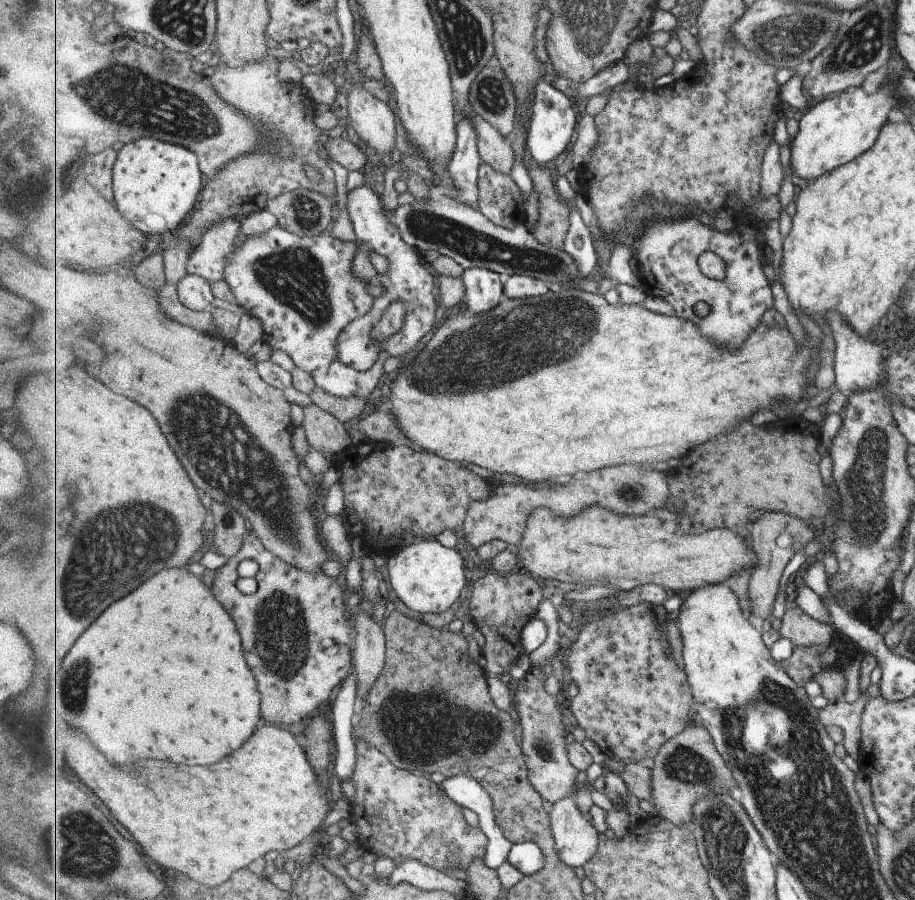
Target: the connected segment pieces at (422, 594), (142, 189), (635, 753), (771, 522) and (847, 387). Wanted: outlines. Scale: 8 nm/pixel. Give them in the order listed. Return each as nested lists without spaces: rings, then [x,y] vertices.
[[[435,538],[417,540],[407,546],[400,546],[389,558],[389,580],[397,597],[411,610],[425,614],[445,612],[460,602],[467,586],[465,562],[454,548],[445,548]]]
[[[140,138],[118,151],[114,166],[115,204],[133,227],[145,234],[165,234],[183,224],[187,214],[199,206],[203,173],[197,154],[186,146]]]
[[[643,602],[643,604],[635,604],[635,606],[625,608],[618,603],[614,605],[610,611],[604,614],[598,613],[601,617],[600,620],[586,624],[578,635],[577,640],[572,643],[569,648],[568,669],[571,677],[578,686],[579,692],[575,698],[570,698],[568,707],[576,720],[580,722],[579,725],[584,730],[586,736],[592,739],[605,755],[616,756],[617,758],[621,758],[621,760],[629,758],[629,760],[639,762],[643,760],[643,758],[655,758],[657,753],[660,752],[661,746],[668,743],[673,737],[681,734],[683,730],[687,730],[687,726],[689,726],[691,722],[695,722],[695,720],[699,721],[694,696],[688,684],[686,670],[683,670],[683,668],[675,662],[675,658],[671,658],[671,646],[669,646],[669,642],[665,640],[665,634],[657,628],[653,605],[654,604]]]
[[[766,512],[761,513],[757,517],[757,525],[755,526],[756,535],[751,538],[753,550],[759,558],[757,566],[752,572],[752,578],[749,584],[749,598],[753,602],[751,606],[751,616],[759,617],[762,620],[770,620],[777,612],[773,610],[775,598],[779,592],[779,582],[783,578],[785,566],[789,564],[789,560],[803,550],[806,544],[809,544],[815,536],[819,536],[817,532],[821,530],[813,530],[813,526],[809,522],[782,512]]]
[[[831,312],[825,316],[825,320],[831,330],[833,337],[833,344],[835,348],[833,370],[834,370],[834,384],[833,387],[839,390],[841,394],[847,396],[850,392],[859,392],[859,390],[871,390],[875,388],[879,382],[883,382],[885,374],[883,374],[884,352],[880,346],[865,340],[864,336],[859,336],[857,332],[853,332],[853,328],[849,328],[849,324],[845,322],[845,318],[841,318],[839,314]]]

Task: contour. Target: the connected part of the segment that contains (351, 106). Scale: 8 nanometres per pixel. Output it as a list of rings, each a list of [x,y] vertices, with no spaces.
[[[355,82],[347,94],[350,126],[379,156],[392,154],[396,158],[397,118],[390,103],[383,102],[373,92],[363,88],[365,82]]]

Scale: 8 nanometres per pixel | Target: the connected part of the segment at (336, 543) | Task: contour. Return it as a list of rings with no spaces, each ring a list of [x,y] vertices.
[[[340,515],[321,517],[319,528],[326,544],[334,552],[336,561],[343,566],[351,558],[350,539],[347,537]]]

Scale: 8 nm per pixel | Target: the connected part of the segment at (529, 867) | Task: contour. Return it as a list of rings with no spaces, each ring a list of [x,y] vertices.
[[[533,841],[513,843],[507,861],[524,876],[537,874],[548,866],[542,846]]]

